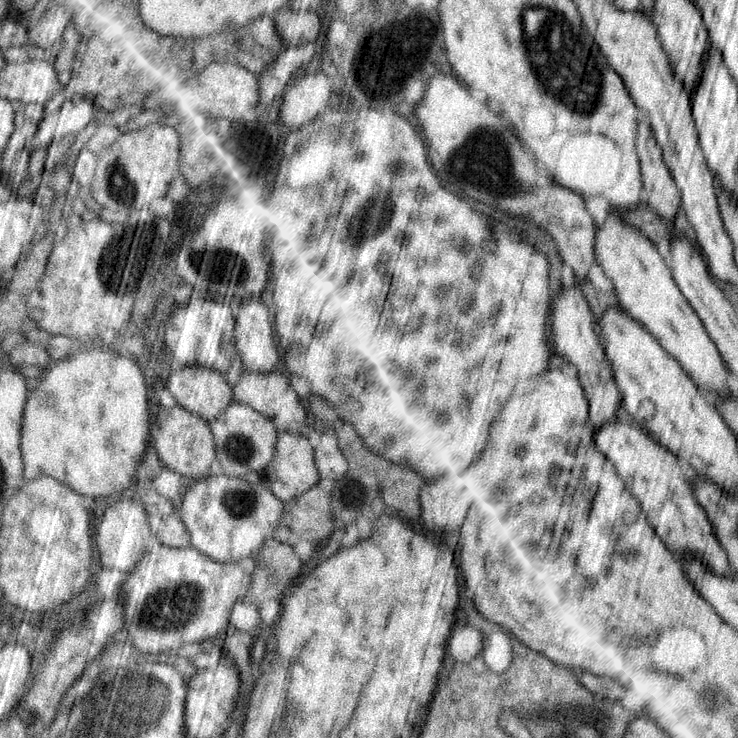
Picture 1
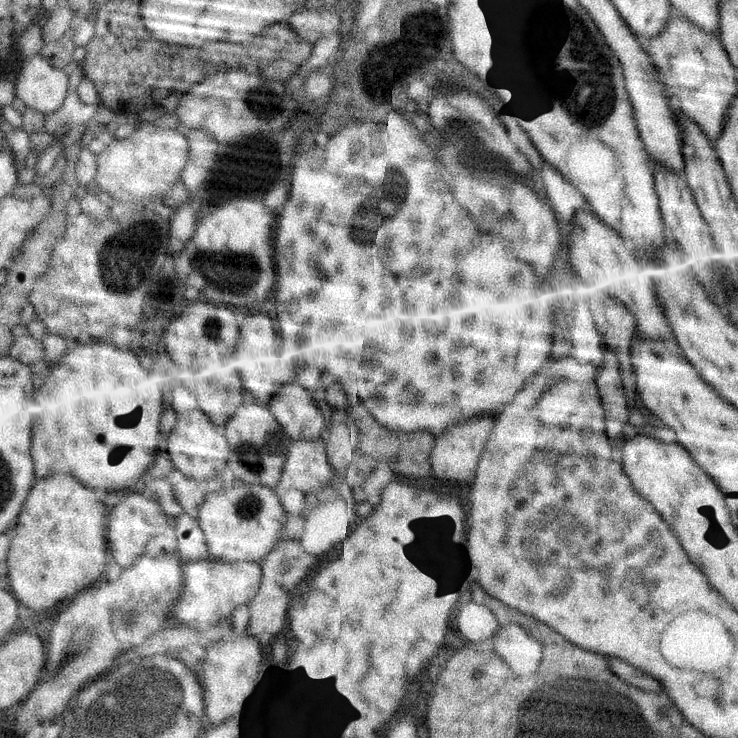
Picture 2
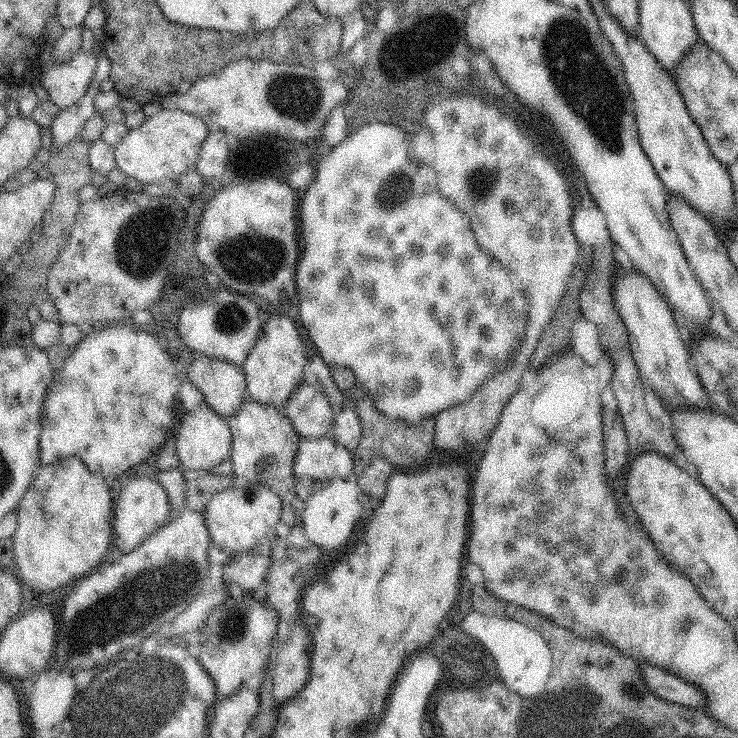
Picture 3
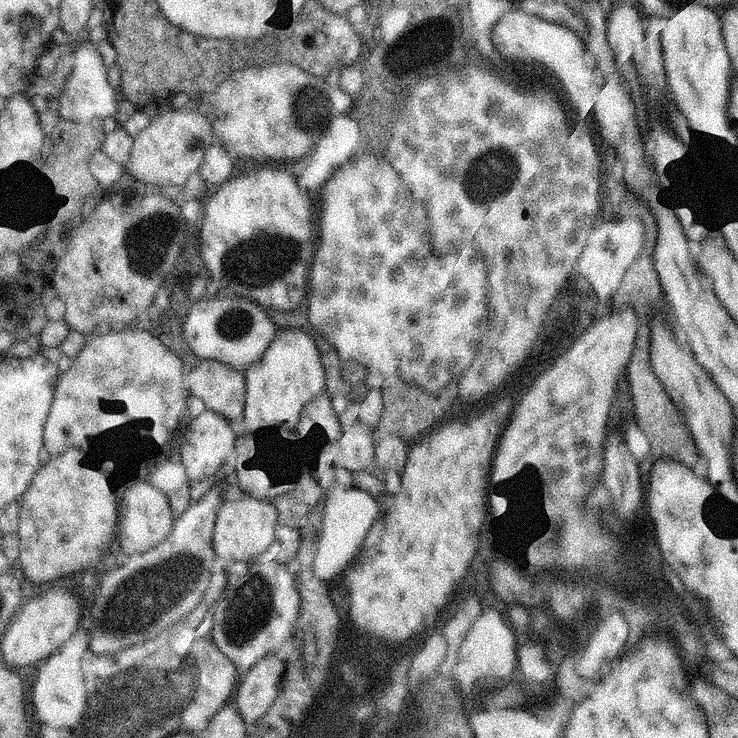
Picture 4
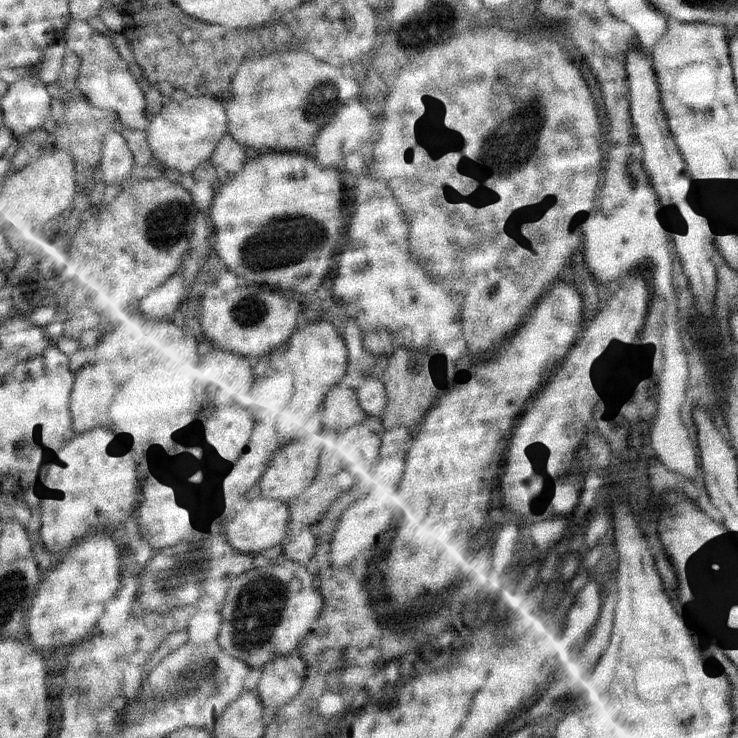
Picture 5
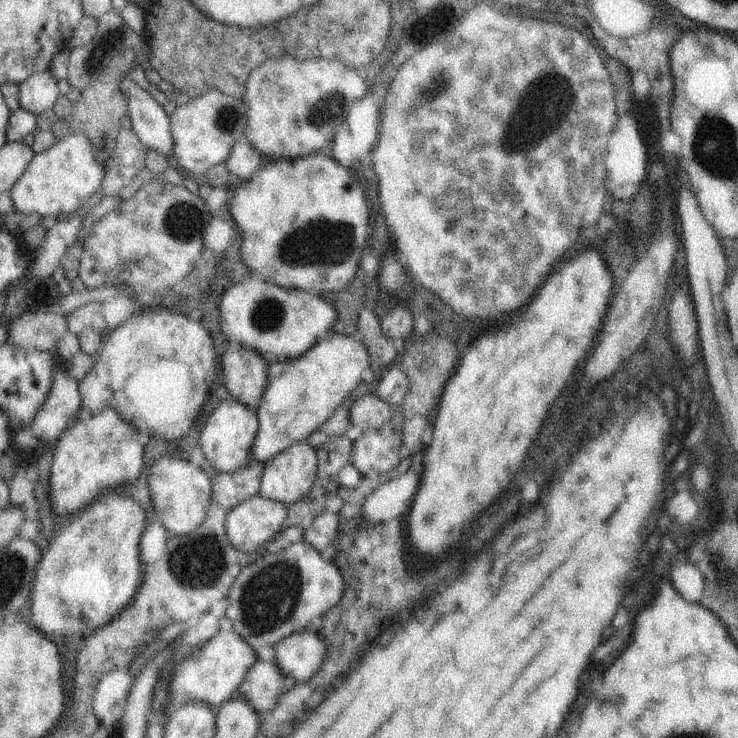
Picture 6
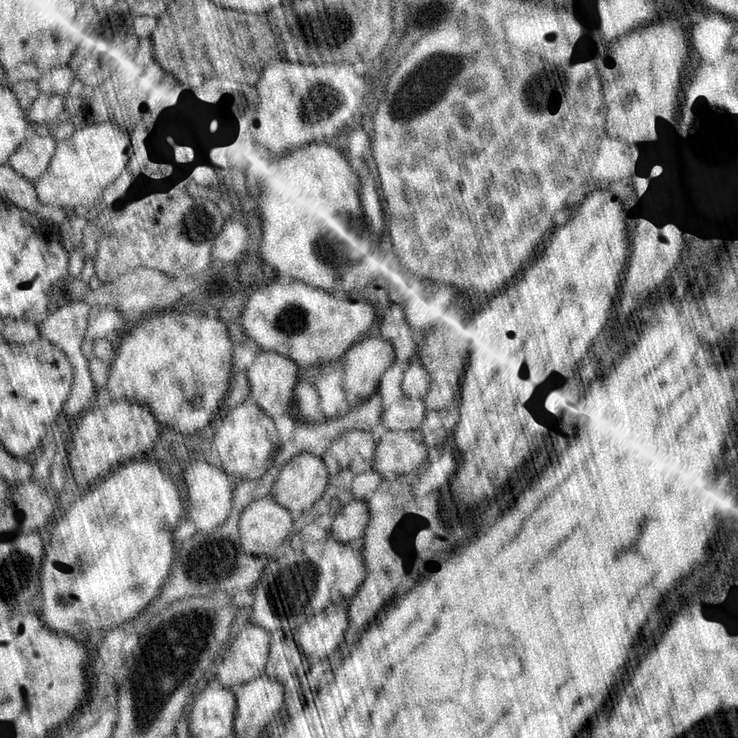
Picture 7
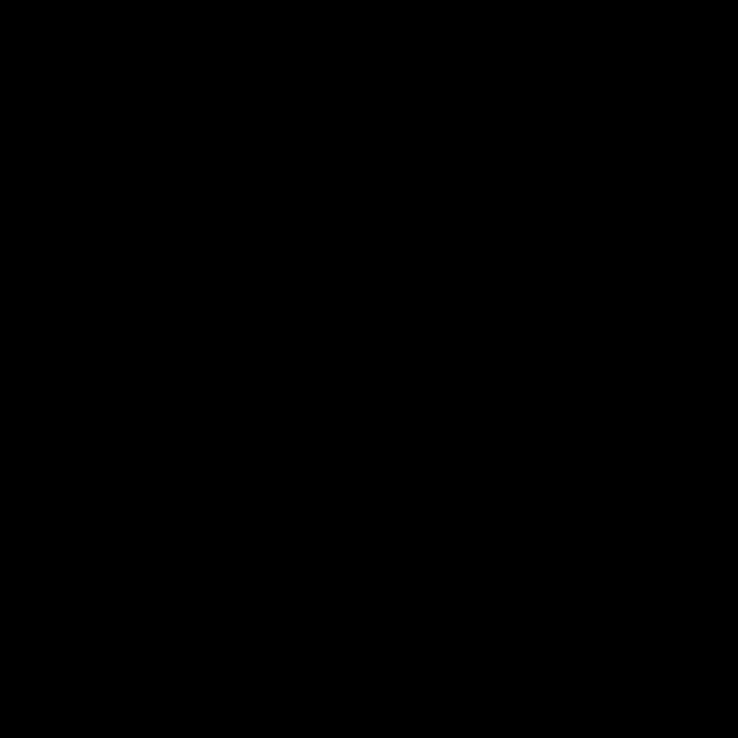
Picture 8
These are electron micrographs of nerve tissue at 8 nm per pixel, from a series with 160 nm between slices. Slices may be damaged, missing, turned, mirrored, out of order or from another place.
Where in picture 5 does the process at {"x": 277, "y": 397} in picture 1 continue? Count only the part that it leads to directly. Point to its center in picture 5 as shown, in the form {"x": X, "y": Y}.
{"x": 340, "y": 410}

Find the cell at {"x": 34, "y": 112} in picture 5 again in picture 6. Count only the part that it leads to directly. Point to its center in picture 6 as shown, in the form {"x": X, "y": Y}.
{"x": 38, "y": 95}

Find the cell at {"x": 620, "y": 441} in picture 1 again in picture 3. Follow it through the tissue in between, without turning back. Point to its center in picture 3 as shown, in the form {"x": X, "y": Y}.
{"x": 694, "y": 532}

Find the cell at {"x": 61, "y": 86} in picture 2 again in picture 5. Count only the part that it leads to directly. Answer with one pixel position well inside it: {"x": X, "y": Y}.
{"x": 106, "y": 81}

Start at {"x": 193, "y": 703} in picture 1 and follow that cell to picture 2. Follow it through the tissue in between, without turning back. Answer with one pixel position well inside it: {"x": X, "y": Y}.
{"x": 228, "y": 674}

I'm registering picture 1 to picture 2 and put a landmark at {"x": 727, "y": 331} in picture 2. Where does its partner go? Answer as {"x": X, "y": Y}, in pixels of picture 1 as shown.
{"x": 718, "y": 336}

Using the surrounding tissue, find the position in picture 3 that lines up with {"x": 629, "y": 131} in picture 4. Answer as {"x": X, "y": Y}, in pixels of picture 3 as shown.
{"x": 622, "y": 140}

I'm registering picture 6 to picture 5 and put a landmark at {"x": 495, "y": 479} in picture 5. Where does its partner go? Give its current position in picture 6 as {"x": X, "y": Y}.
{"x": 499, "y": 482}

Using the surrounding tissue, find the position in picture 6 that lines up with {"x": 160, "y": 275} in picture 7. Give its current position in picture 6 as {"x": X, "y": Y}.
{"x": 154, "y": 271}

